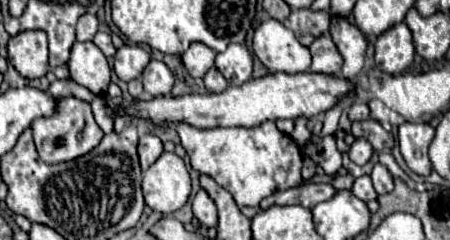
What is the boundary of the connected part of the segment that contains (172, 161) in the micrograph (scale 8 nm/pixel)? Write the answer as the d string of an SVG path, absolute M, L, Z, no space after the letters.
M164 152L146 172L142 180L146 204L162 214L182 208L190 196L190 175L186 164L174 152Z

